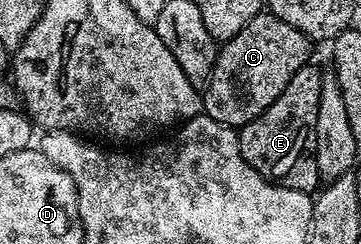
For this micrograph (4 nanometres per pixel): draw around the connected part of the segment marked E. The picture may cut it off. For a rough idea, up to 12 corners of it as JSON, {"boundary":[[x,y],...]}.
{"boundary":[[310,62],[237,133],[273,184],[312,193],[323,72]]}

